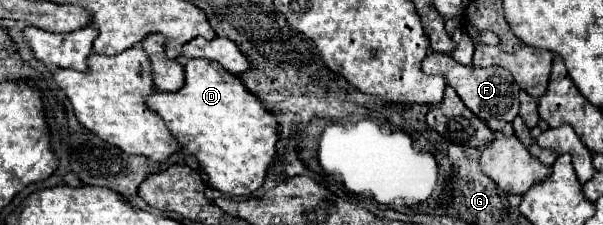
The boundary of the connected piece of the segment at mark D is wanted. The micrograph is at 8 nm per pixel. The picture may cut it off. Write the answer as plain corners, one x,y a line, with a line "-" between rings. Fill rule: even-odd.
188,60
186,84
178,92
154,92
148,106
162,116
168,130
200,162
208,184
228,196
250,196
262,188
274,164
278,122
264,104
240,84
238,76
212,60

